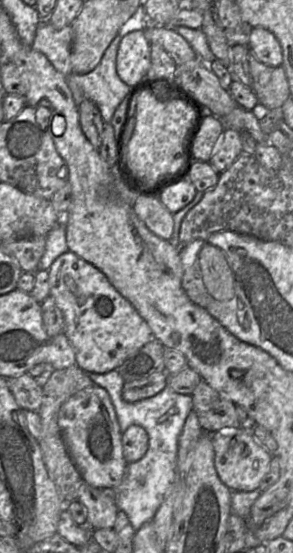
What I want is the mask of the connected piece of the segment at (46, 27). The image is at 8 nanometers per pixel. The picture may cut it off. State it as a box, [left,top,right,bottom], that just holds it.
[31,20,72,76]

